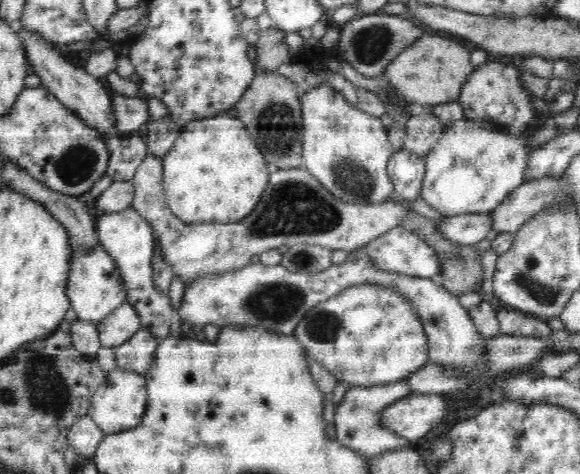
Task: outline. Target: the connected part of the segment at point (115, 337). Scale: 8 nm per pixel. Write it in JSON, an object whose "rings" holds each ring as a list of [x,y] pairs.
{"rings":[[[124,302],[107,316],[102,323],[96,325],[103,347],[114,348],[126,343],[142,328],[139,314],[129,303]]]}

